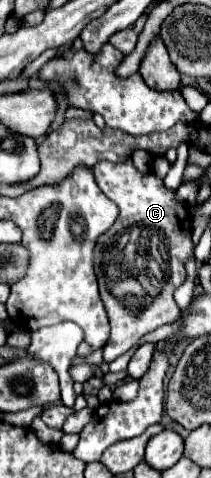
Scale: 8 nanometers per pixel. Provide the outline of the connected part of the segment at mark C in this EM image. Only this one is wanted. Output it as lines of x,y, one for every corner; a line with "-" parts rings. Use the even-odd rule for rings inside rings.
132,159
124,163
100,161
94,167
94,179
100,191
120,209
118,219
98,239
94,251
100,295
112,329
102,357
104,363
112,363
144,333
180,317
180,307
172,295
186,281
184,263
194,253
194,243
190,239
188,207
176,201
176,191
166,189
160,177
152,173
142,175
132,165
-
132,287
152,287
152,293
136,295

